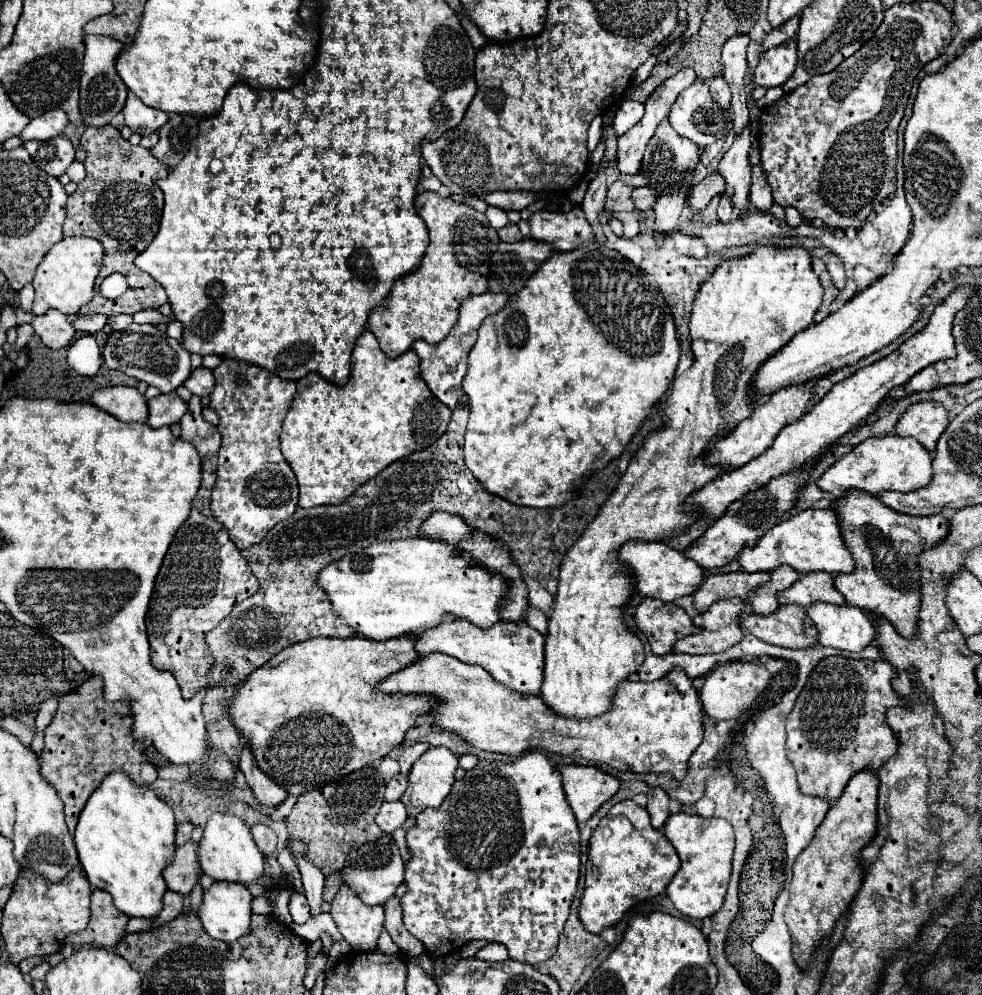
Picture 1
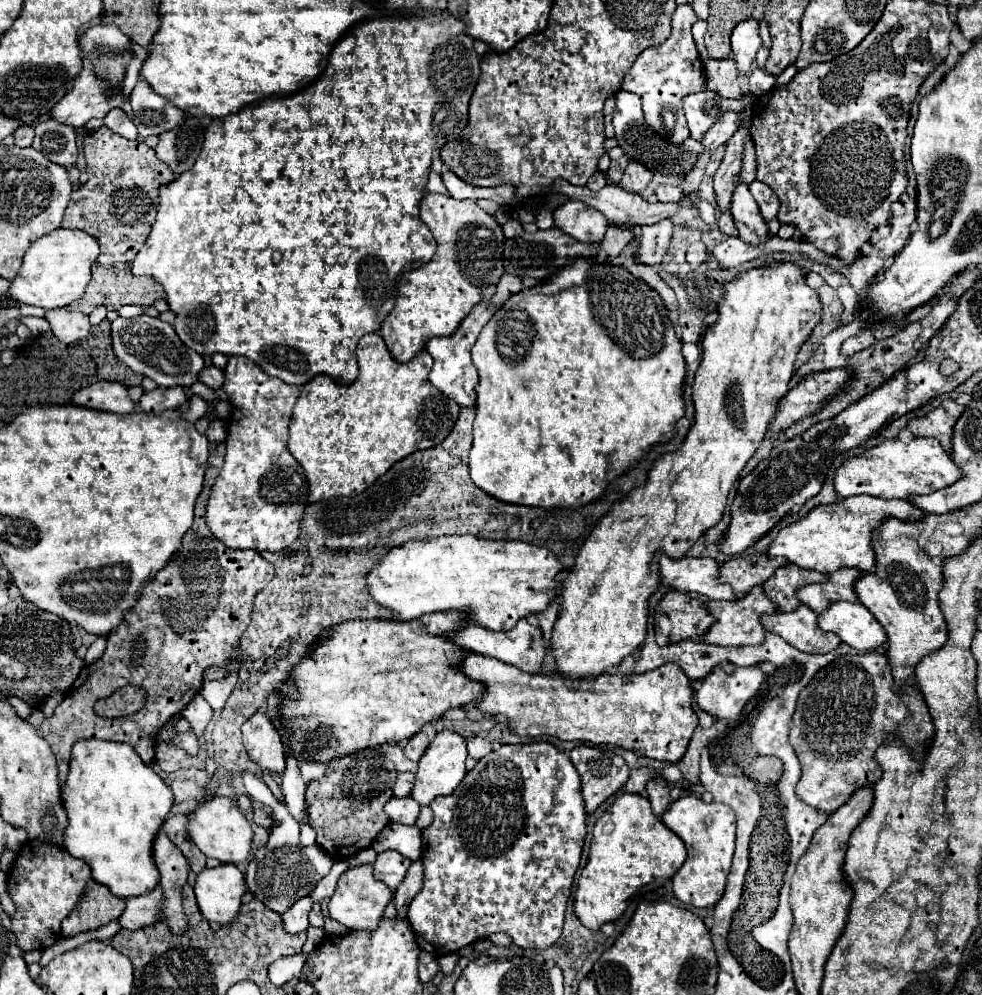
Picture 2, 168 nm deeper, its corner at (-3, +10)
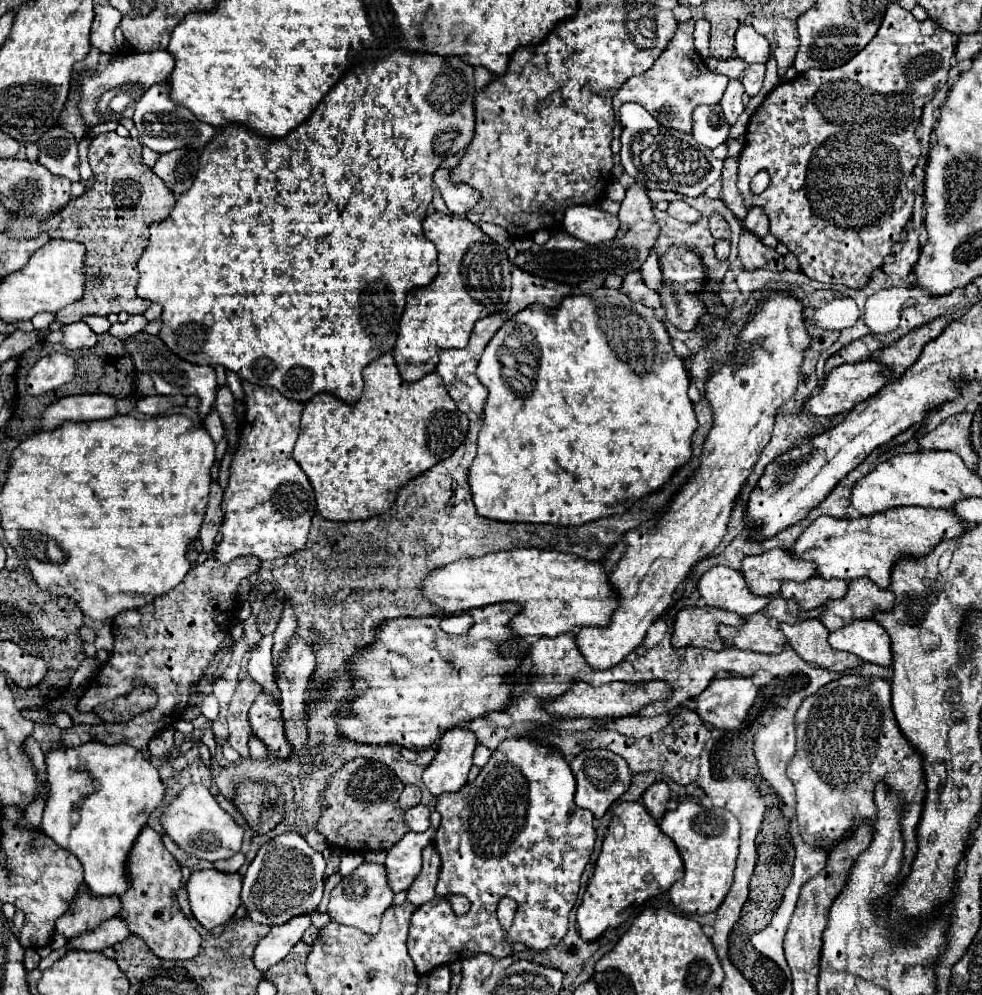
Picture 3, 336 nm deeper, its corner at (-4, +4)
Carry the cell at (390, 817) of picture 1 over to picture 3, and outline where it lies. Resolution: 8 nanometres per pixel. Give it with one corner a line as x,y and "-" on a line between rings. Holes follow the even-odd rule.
418,804
404,814
404,820
412,832
426,832
430,828
430,808

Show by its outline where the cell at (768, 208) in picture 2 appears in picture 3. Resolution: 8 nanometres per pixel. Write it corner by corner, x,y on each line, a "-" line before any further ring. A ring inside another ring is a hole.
752,208
742,226
750,228
750,232
754,232
758,238
764,238
768,234
768,220
766,220
766,214
762,212
762,208

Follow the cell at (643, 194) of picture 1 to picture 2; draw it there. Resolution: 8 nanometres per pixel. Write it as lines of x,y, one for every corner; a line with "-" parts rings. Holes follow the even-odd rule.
661,184
655,188
655,196
659,198
659,202
681,202
683,192
671,184

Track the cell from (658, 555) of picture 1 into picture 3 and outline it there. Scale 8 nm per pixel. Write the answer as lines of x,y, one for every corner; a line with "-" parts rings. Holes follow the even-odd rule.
728,566
710,568
698,582
698,592
708,606
736,612
740,616
752,616
766,608
772,596
760,598
746,588
746,580
740,570
732,570

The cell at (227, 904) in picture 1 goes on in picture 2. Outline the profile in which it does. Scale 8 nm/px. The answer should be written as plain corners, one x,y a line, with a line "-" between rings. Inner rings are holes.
235,864
203,868
197,876
195,896
207,922
227,926
241,910
241,898
247,892
245,876

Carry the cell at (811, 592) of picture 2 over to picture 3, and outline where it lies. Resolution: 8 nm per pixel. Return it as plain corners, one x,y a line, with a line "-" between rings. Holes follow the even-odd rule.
858,578
848,584
848,594
842,600
832,600
822,610
822,624
834,632
854,618
872,618
876,610
892,610
894,594
880,590
872,580

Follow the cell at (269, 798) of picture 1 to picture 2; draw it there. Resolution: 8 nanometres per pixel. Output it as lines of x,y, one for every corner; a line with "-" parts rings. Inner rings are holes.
257,712
243,724
241,730
243,730
243,746
249,758
261,770
283,774
285,752
283,752
281,736
275,730
271,718
267,718
263,712

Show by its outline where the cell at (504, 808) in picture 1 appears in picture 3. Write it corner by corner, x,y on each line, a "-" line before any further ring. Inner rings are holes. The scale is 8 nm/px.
520,736
520,738
508,738
508,740
504,740
504,742
492,752
488,764
480,770
480,774
478,774
478,778
472,782
472,786
464,786
464,788
460,790
460,794
462,794
464,798
468,796
468,804
464,806
464,810
460,810
460,818
462,818
460,822
462,822
462,824
460,824
460,830
458,830
458,832
460,832
458,844
454,844
454,840
452,840
452,838
454,838
454,836
452,836
452,822
454,822
452,818
454,818
456,812
458,812
456,792
454,792
454,794
442,794
442,796
438,796
436,810
438,810
440,814
444,814
444,818
442,818
442,824
440,824
440,828
438,828
434,846
436,846
436,850
438,850
440,856
442,856
442,870
440,870
440,878
438,878
438,884
436,884
436,896
434,896
434,900
432,900
432,902
426,902
424,906
420,906
420,908
414,912
412,924
410,924
410,934
408,934
408,952
410,952
412,960
414,960
416,972
418,972
420,976
428,974
430,970
434,970
434,968
438,968
438,966
452,964
452,962
456,962
456,960
464,960
464,958
470,958
472,954
480,954
480,952
494,954
496,958
506,958
506,956
510,956
510,948
512,948
514,942
524,942
528,948
542,952
542,950
546,950
546,948
558,944
558,940
564,938
564,934
566,934
566,930
568,930
568,914
570,914
570,910
574,908
576,898
578,898
580,876
582,876
582,872
584,872
584,868
586,868
586,864
588,864
588,860
590,860
590,854
594,852
594,842
596,842
596,832
594,832
594,826
592,826
594,816
592,816
592,812
588,812
588,810
578,810
578,808
576,808
576,804
574,804
574,792
576,792
576,780
574,780
574,776
572,776
572,770
570,770
568,762
564,760
564,756
562,756
556,748
542,746
542,744
536,742
536,740
530,740
530,738
-
448,894
462,894
462,896
466,896
466,898
470,900
470,910
468,910
464,916
456,916
456,914
452,912
-
504,896
514,898
514,900
520,904
518,910
516,910
516,918
514,918
514,924
512,924
510,930
504,930
504,928
500,926
498,918
496,918
496,906
498,906
500,898
504,898

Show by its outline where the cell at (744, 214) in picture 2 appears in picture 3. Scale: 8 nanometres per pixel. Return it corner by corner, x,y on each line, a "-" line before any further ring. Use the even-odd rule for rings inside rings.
746,230
742,232
738,244
738,258
746,270
756,270
756,268
764,268
772,272
784,270
784,258
776,250
766,248
760,238
756,238

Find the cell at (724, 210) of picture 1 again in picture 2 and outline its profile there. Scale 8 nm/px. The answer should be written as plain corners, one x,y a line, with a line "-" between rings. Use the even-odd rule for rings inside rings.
721,212
721,214
719,214
717,224
719,224
721,232
725,232
727,236
731,236
731,234
735,234
735,232
737,232
737,230
735,230
735,222
733,222
733,218
731,218
731,214
729,214
729,212

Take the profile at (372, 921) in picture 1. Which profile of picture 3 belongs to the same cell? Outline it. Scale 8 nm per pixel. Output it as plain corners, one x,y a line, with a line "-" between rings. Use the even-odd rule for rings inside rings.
364,862
352,874
344,876
340,880
340,884
332,890
326,914
338,924
360,928
366,934
376,934
380,930
380,918
382,918
384,910
392,904
392,898
394,898
394,892
388,884
386,866

